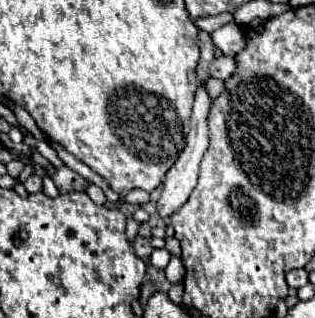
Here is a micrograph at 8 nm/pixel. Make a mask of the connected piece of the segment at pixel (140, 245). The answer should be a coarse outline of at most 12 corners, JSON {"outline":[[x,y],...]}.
{"outline":[[138,235],[133,248],[142,260],[148,260],[154,250],[150,239]]}

